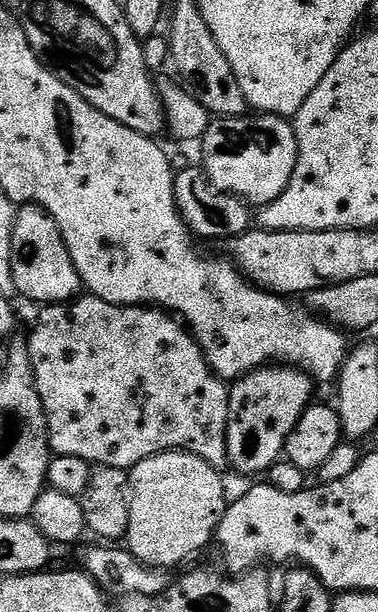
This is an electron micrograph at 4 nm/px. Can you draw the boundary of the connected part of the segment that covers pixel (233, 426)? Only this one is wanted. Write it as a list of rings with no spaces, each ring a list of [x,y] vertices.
[[[267,366],[233,381],[228,402],[228,430],[226,431],[226,458],[229,467],[254,476],[257,472],[269,473],[275,463],[283,459],[286,451],[286,440],[292,434],[296,422],[305,414],[315,399],[316,381],[308,372],[293,366]]]

